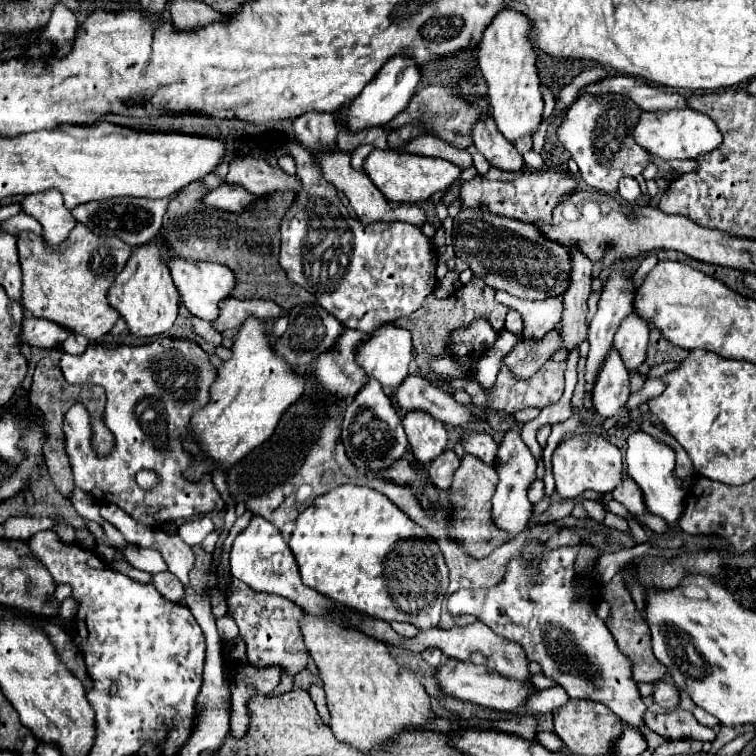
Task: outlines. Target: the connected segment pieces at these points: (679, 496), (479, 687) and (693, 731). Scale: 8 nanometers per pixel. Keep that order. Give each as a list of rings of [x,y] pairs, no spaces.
[[[633,431],[629,435],[627,443],[629,443],[627,451],[625,451],[627,473],[641,487],[647,511],[653,513],[653,515],[663,517],[667,523],[675,523],[681,517],[683,505],[685,505],[683,503],[685,501],[685,491],[675,483],[675,477],[673,477],[675,451],[671,447],[659,443],[657,439],[653,439],[651,435],[647,435],[643,431]]]
[[[447,659],[447,663],[437,669],[435,673],[437,685],[441,687],[441,691],[449,697],[461,699],[461,701],[471,701],[495,711],[511,711],[515,713],[519,707],[525,705],[527,697],[533,693],[533,685],[529,681],[517,681],[517,679],[509,679],[503,677],[501,673],[497,673],[495,669],[483,667],[483,665],[473,665],[473,663],[463,663],[457,659]]]
[[[675,709],[671,713],[661,713],[661,715],[645,711],[643,721],[651,731],[659,733],[665,739],[673,739],[673,741],[675,739],[691,739],[691,741],[713,741],[715,739],[715,731],[699,725],[691,711]]]

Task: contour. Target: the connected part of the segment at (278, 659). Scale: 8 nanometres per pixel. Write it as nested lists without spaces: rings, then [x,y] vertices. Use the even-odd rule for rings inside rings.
[[[233,579],[233,589],[229,593],[227,605],[229,605],[229,615],[233,615],[233,619],[237,621],[239,637],[245,641],[249,665],[257,669],[281,667],[281,671],[291,677],[295,677],[305,669],[309,655],[305,651],[303,635],[299,629],[299,619],[303,615],[303,609],[299,609],[295,603],[279,595],[253,591],[239,579]]]

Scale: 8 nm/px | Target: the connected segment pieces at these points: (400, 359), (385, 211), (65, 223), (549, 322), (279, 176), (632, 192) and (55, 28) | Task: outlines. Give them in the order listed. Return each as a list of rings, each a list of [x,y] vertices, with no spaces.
[[[377,327],[367,343],[357,351],[357,363],[383,387],[399,387],[409,375],[411,333],[401,327]]]
[[[335,151],[335,153],[321,153],[321,155],[315,155],[317,163],[319,163],[319,169],[323,171],[323,175],[339,189],[347,195],[347,199],[351,201],[351,207],[355,209],[357,217],[361,223],[377,223],[377,221],[383,221],[383,223],[393,223],[393,221],[405,221],[405,223],[411,223],[415,227],[421,227],[425,225],[427,217],[425,217],[425,211],[421,207],[417,207],[415,204],[404,204],[399,207],[393,207],[389,201],[377,191],[377,187],[371,183],[371,179],[361,173],[361,171],[353,171],[351,169],[351,163],[349,163],[349,155],[347,153],[341,153],[341,151]]]
[[[55,189],[27,195],[19,205],[23,213],[35,217],[41,223],[43,241],[51,247],[57,247],[57,243],[63,243],[77,223],[71,211],[63,205],[63,197]]]
[[[507,297],[505,305],[517,309],[523,315],[523,341],[543,339],[551,329],[559,327],[561,311],[563,311],[563,297],[551,297],[543,301],[523,301],[515,297]]]
[[[255,157],[231,161],[225,181],[227,185],[243,187],[253,195],[267,195],[273,191],[297,193],[301,189],[301,183],[295,175],[287,175],[279,167],[271,167],[267,161]]]
[[[633,177],[621,179],[621,181],[619,181],[619,195],[621,195],[621,199],[625,199],[627,203],[633,203],[633,201],[639,199],[639,195],[641,195],[639,183],[637,183]]]
[[[57,3],[53,9],[53,15],[45,27],[45,31],[41,31],[39,39],[47,39],[57,47],[59,55],[65,55],[75,39],[75,31],[77,31],[77,19],[73,15],[73,11],[69,11],[63,3]]]

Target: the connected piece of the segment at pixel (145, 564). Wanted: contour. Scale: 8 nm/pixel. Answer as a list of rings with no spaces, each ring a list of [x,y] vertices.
[[[129,545],[121,551],[121,555],[125,557],[125,561],[129,565],[133,565],[135,569],[143,569],[149,573],[161,573],[167,571],[167,565],[163,561],[163,557],[151,549],[151,547],[139,547],[139,545]]]

